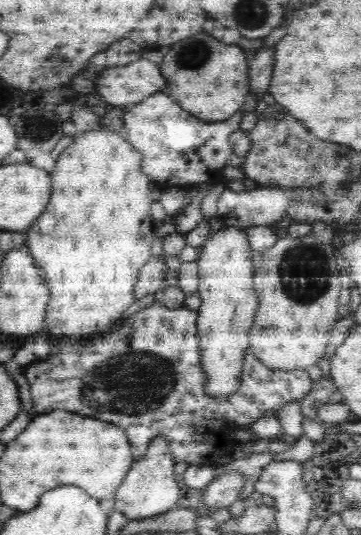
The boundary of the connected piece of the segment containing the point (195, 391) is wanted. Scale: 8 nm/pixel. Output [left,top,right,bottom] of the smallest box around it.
[23,304,312,466]

